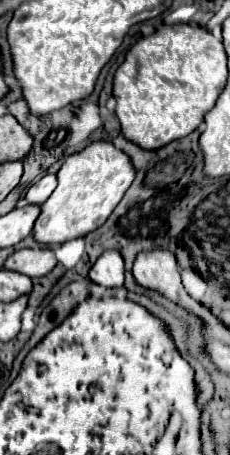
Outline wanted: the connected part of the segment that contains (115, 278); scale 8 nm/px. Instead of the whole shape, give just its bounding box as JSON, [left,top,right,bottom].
[90,251,124,289]

